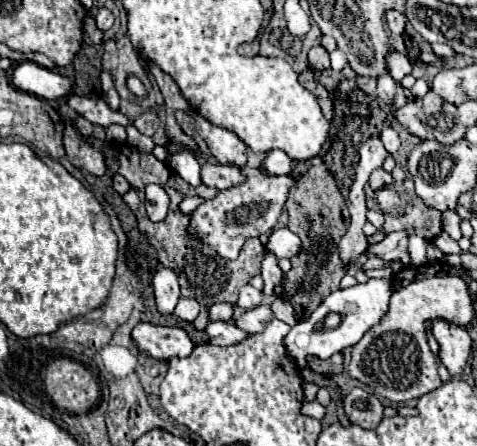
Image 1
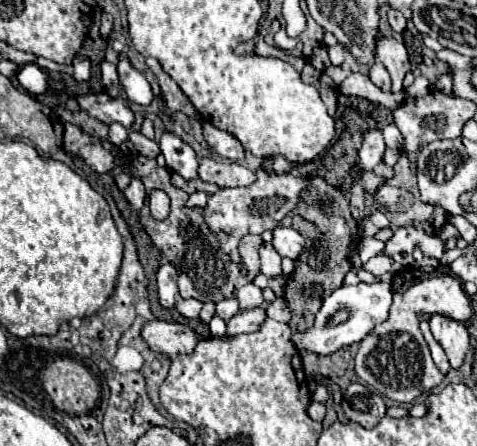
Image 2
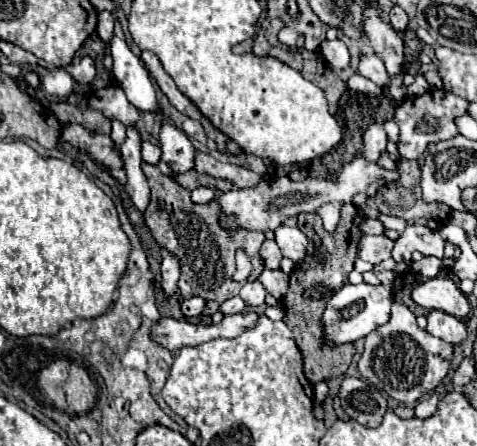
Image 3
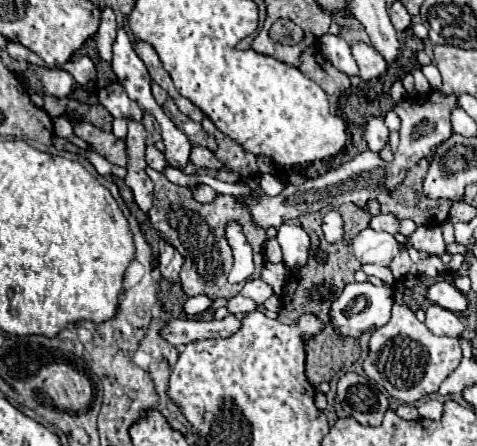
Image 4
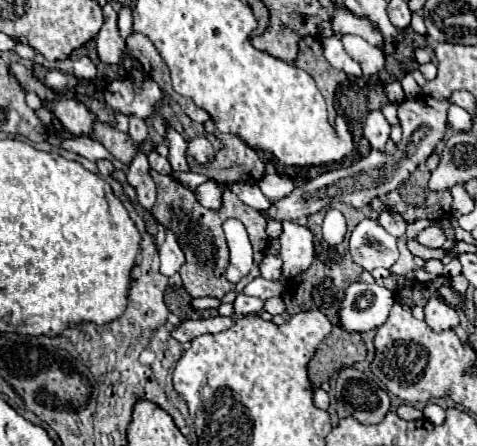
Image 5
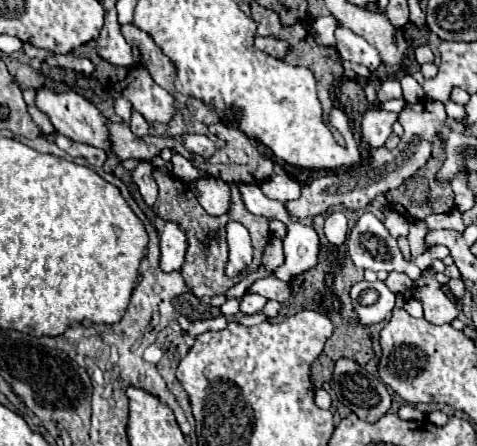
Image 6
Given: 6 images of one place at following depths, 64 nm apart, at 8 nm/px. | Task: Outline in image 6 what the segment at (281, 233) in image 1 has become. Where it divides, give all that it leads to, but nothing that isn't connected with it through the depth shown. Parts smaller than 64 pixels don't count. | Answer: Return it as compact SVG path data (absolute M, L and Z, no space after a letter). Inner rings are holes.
M288 220L286 230L288 232L282 240L284 264L274 272L274 276L284 282L290 282L300 272L306 272L308 268L312 268L312 264L316 264L320 242L312 226L304 226L300 222Z

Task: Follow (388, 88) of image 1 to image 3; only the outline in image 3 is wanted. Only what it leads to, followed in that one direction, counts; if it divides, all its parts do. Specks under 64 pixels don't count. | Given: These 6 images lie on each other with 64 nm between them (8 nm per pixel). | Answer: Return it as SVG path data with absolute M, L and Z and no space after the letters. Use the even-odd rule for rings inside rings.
M372 54L372 56L362 56L360 58L360 70L358 70L362 76L370 78L374 84L378 86L388 86L388 72L384 68L384 62Z

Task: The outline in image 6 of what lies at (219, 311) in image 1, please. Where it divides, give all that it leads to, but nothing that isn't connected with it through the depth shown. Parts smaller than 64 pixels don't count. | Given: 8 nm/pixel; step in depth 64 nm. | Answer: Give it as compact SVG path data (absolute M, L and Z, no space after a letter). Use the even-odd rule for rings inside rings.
M244 294L240 300L240 312L242 314L258 314L262 312L266 300L264 296L256 296L256 294Z

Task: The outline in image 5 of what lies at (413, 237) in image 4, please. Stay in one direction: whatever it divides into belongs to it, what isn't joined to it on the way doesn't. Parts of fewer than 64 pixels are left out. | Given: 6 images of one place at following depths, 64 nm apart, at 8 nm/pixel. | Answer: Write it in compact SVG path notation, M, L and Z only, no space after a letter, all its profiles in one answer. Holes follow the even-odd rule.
M428 226L424 228L416 240L422 244L422 246L428 246L428 248L442 248L442 242L444 242L444 232L438 228L438 226Z

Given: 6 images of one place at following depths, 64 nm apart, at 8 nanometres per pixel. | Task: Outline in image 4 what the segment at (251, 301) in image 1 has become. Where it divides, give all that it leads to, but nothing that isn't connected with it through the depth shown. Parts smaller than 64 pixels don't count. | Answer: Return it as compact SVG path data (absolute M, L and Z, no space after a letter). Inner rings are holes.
M258 278L258 280L248 280L248 282L244 284L244 288L242 288L240 294L246 296L246 298L250 298L250 300L254 300L258 306L262 306L264 300L272 296L272 288Z

